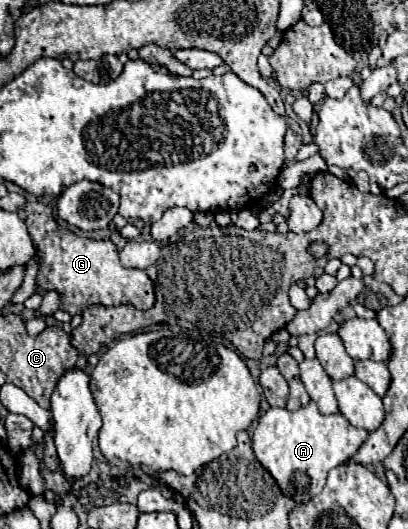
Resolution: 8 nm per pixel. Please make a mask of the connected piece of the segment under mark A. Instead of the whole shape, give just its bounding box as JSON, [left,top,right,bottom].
[252,402,368,502]

